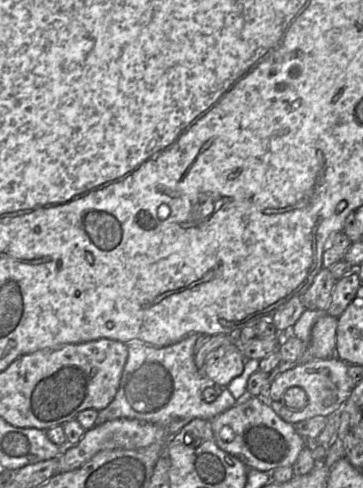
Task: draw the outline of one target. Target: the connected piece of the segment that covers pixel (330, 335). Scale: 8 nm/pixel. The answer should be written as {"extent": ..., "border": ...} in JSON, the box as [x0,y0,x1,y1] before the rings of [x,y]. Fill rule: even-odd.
{"extent":[269,314,337,383],"border":[[[328,314],[320,316],[312,327],[311,339],[306,344],[303,354],[295,362],[280,362],[269,373],[269,382],[271,383],[280,373],[297,365],[335,356],[337,319]]]}

